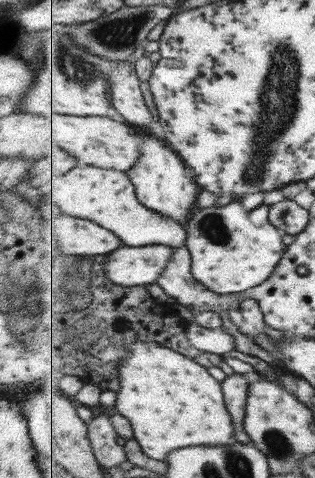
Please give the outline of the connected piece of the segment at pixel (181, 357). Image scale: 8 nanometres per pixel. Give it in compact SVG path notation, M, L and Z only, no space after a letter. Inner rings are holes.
M135 341L133 344L129 345L129 350L130 353L128 354L128 357L125 357L118 366L121 387L116 392L116 402L114 404L114 408L119 414L126 416L131 421L134 438L151 458L166 462L168 459L168 454L180 448L203 445L228 445L233 444L236 441L236 432L234 431L233 419L225 402L224 386L220 381L217 381L211 373L209 373L207 367L199 364L196 360L193 360L188 356L185 356L184 353L179 354L179 352L171 350L171 348L160 346L157 341Z

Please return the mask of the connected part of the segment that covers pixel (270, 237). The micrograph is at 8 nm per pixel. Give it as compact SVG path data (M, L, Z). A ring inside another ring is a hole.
M238 201L233 204L221 204L221 208L203 208L195 211L191 219L185 223L187 231L187 248L193 260L193 275L197 281L204 284L209 290L219 294L232 294L248 291L250 288L267 282L277 266L281 264L287 246L283 244L283 232L274 224L255 226L249 220L249 214Z

